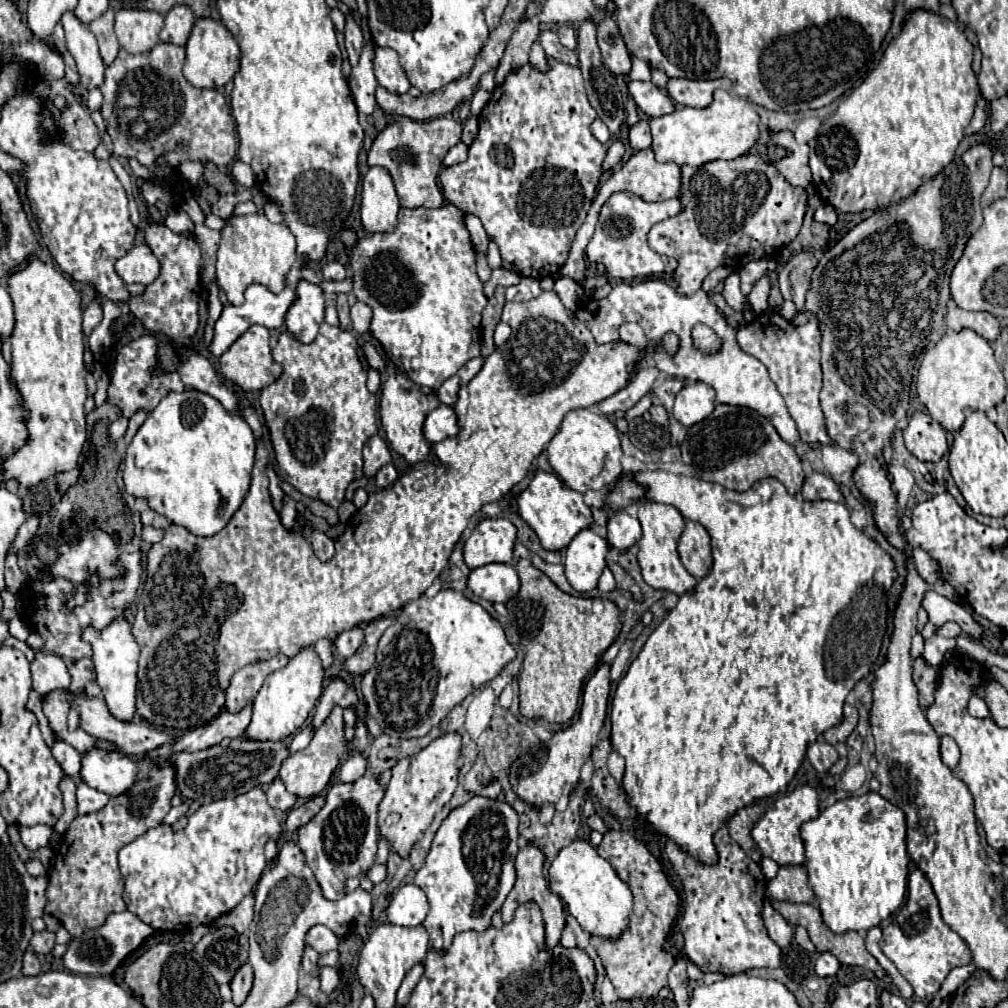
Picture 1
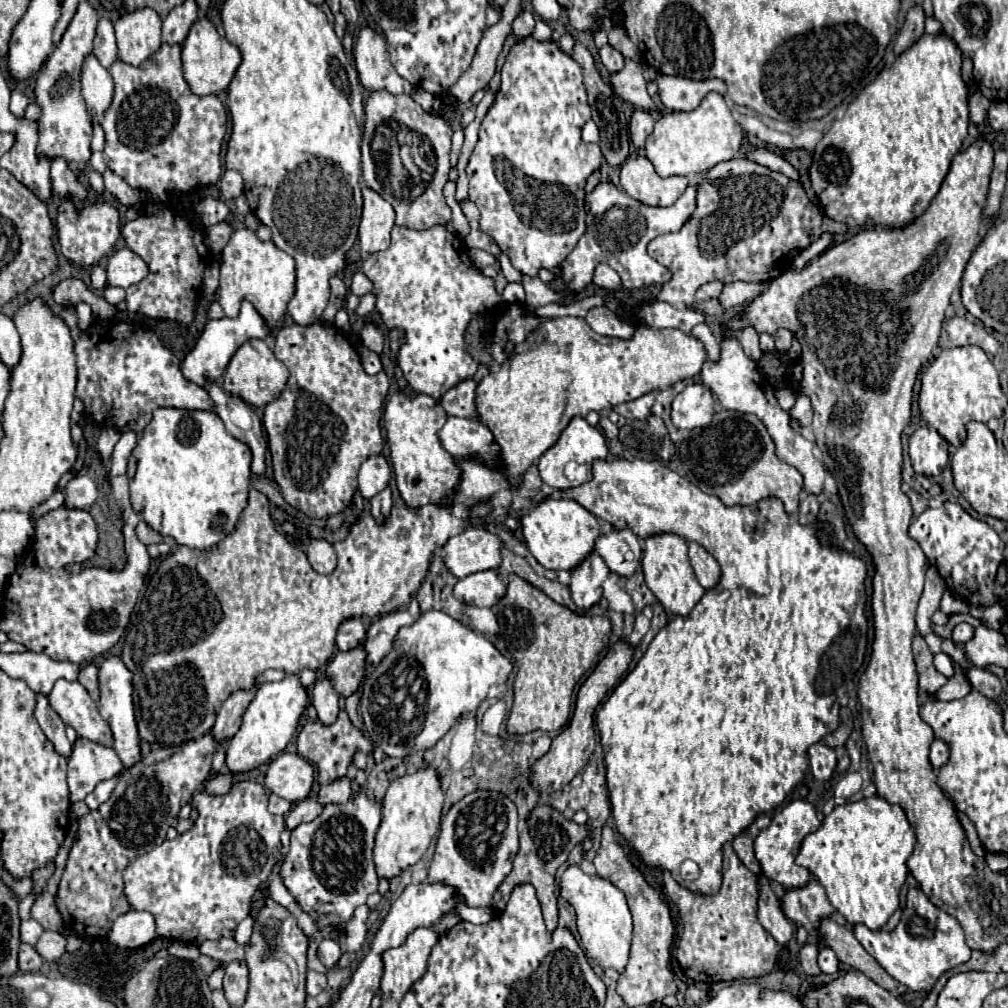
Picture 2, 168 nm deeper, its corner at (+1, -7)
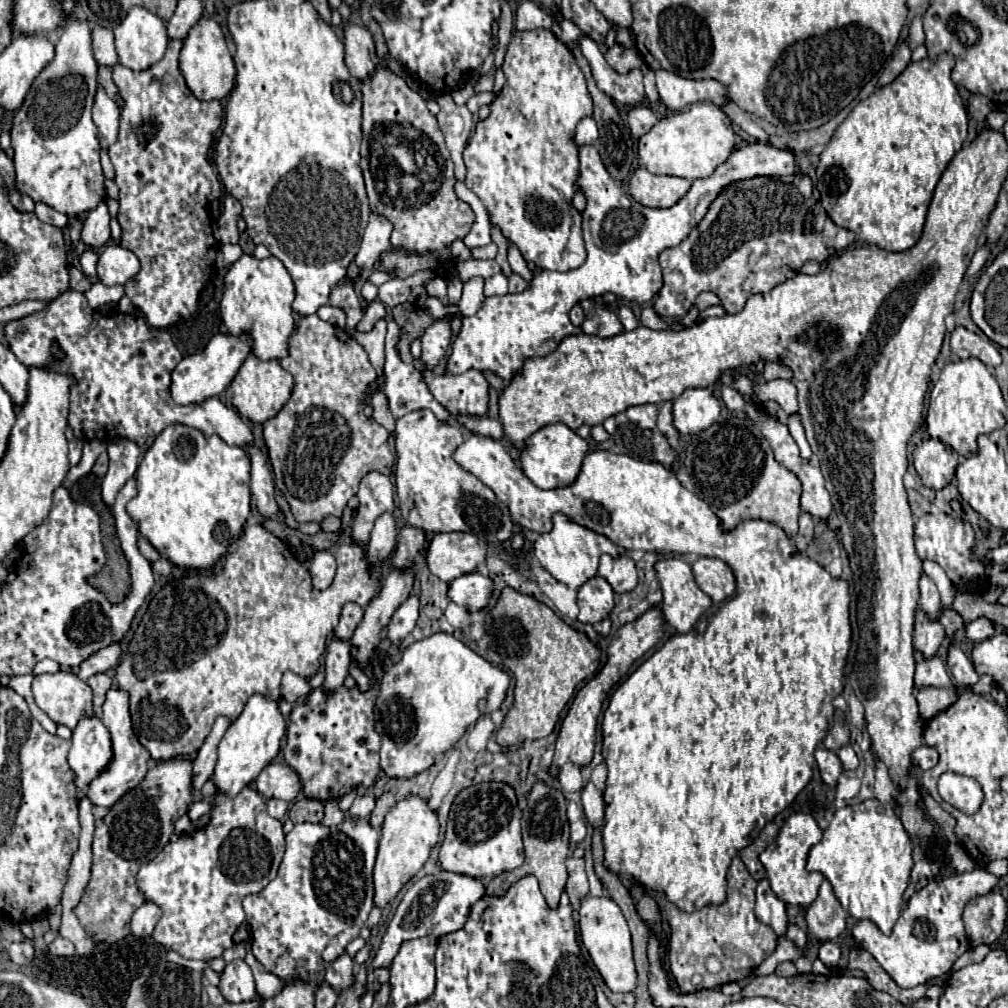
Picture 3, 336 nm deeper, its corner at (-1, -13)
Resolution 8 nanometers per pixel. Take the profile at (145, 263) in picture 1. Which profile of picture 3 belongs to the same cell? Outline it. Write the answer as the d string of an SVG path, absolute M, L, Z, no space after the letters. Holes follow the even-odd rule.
M108 245L100 253L98 265L96 265L98 279L104 285L124 285L138 271L140 271L138 257L120 245Z

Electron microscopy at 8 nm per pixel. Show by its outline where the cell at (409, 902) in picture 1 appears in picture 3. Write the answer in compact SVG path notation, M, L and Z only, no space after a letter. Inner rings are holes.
M440 871L438 875L426 875L422 879L418 879L406 893L404 899L400 901L388 929L386 935L382 939L382 945L376 953L376 957L370 963L370 971L368 971L368 983L372 983L372 989L378 991L380 985L374 983L374 975L372 971L376 967L386 967L392 963L392 959L396 957L402 941L408 939L416 939L416 937L424 937L424 935L448 935L452 931L458 931L464 927L468 915L470 915L470 907L484 897L484 885L480 879L470 877L470 875L460 875L460 873L450 873L450 871Z

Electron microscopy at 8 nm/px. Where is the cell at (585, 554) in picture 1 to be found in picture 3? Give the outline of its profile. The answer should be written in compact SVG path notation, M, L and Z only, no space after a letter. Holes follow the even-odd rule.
M596 575L578 591L578 607L580 607L578 621L590 623L590 625L600 623L610 615L614 605L616 603L614 603L612 587L606 583L606 579Z

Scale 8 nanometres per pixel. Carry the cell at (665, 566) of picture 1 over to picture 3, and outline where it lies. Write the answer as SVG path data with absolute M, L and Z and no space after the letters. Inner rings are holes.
M672 557L672 559L666 559L666 561L658 561L656 563L656 573L658 573L658 581L660 581L660 587L662 587L662 593L664 593L662 611L664 611L666 621L672 627L676 627L678 633L692 631L694 625L698 623L698 619L702 617L702 613L710 609L712 599L704 591L700 591L700 587L694 581L692 567L686 561L682 561L680 557Z

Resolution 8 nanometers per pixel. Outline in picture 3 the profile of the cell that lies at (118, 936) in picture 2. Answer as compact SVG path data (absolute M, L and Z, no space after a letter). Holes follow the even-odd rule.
M144 903L142 907L138 907L132 915L132 933L136 937L146 937L152 935L154 925L158 923L158 919L162 917L162 909L156 903Z

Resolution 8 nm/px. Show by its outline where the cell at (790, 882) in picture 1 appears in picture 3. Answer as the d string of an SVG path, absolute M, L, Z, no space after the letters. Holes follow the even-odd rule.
M828 881L820 885L820 895L806 909L804 917L808 923L808 933L816 941L834 941L846 929L847 912L836 899Z

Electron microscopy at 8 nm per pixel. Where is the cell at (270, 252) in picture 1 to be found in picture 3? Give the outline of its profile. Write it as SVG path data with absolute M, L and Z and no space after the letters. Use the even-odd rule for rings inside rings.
M242 255L224 277L224 297L220 301L222 321L230 335L250 335L252 355L262 361L282 359L288 355L288 339L294 331L294 283L290 273L274 257L256 259Z

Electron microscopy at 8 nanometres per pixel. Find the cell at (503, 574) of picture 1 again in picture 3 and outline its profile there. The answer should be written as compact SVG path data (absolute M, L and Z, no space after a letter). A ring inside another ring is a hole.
M476 571L466 573L450 583L448 597L456 605L468 607L468 611L480 611L488 605L492 597L492 579Z

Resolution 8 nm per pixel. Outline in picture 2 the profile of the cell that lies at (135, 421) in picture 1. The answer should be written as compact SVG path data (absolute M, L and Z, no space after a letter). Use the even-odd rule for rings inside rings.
M132 431L122 433L120 441L114 447L112 459L110 459L110 475L108 477L126 473L126 463L128 463L128 457L130 457L134 445L136 445L136 433L132 433Z

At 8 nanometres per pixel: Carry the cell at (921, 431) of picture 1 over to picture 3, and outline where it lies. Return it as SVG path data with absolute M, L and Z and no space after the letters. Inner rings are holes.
M938 439L922 441L912 455L914 467L922 479L924 487L944 489L954 479L954 471L960 463L960 455Z

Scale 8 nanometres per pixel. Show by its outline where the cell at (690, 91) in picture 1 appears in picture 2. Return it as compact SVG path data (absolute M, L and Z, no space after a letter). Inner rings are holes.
M658 75L656 77L658 83L658 95L664 103L664 107L668 107L670 111L692 111L696 109L702 99L710 93L716 91L720 95L726 95L726 83L720 79L706 79L706 81L692 81L692 79L684 79L684 77L670 77L670 75Z

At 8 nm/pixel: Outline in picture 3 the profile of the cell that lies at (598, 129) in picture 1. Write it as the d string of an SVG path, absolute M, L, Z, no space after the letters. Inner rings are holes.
M584 117L576 125L576 143L578 145L592 145L598 139L598 127L592 117Z

